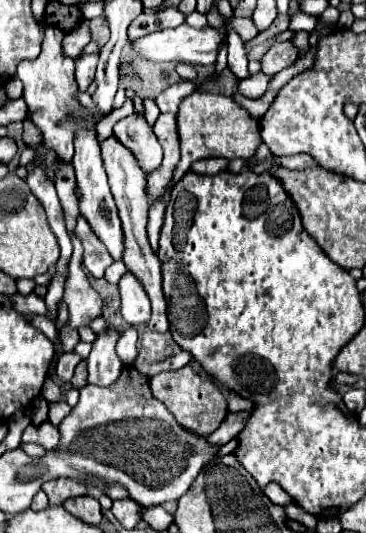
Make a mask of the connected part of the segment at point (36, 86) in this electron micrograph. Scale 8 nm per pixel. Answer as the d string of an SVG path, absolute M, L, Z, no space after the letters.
M56 25L44 27L42 53L32 61L20 61L16 77L24 83L24 101L28 103L28 117L36 123L36 127L44 135L44 147L54 149L62 161L72 161L74 155L74 127L66 123L66 117L72 109L78 109L76 103L76 77L74 77L74 59L62 53L64 31Z

